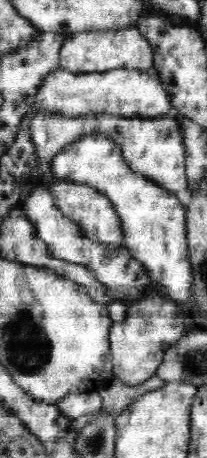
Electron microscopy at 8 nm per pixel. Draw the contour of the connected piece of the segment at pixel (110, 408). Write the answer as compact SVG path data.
M155 375L141 383L140 385L128 386L122 380L112 377L106 387L98 390L102 398L102 407L94 413L88 414L85 421L90 421L92 417L117 417L132 403L137 397L144 395L148 390L158 389L165 384L165 380L161 380Z

